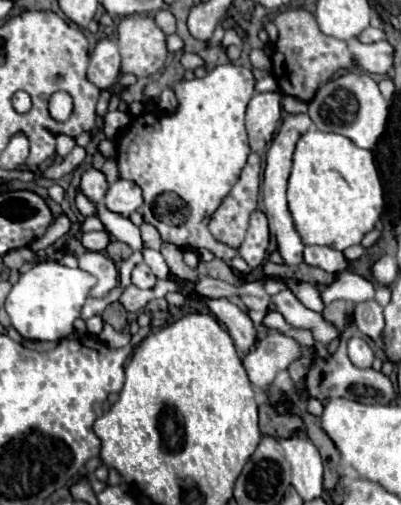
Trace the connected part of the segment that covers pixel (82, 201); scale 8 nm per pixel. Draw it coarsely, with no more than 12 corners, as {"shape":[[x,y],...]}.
{"shape":[[78,189],[76,207],[84,217],[94,215],[92,201]]}

